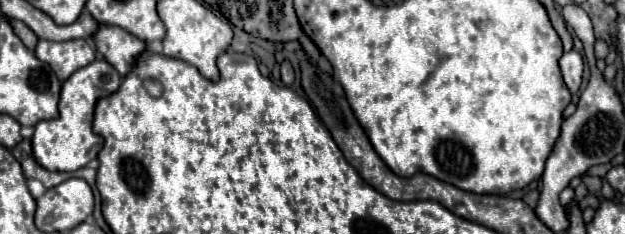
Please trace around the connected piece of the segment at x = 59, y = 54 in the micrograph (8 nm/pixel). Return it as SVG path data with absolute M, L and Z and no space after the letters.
M39 40L35 56L47 62L61 80L67 80L75 70L95 60L95 50L87 40L69 40L69 42Z

